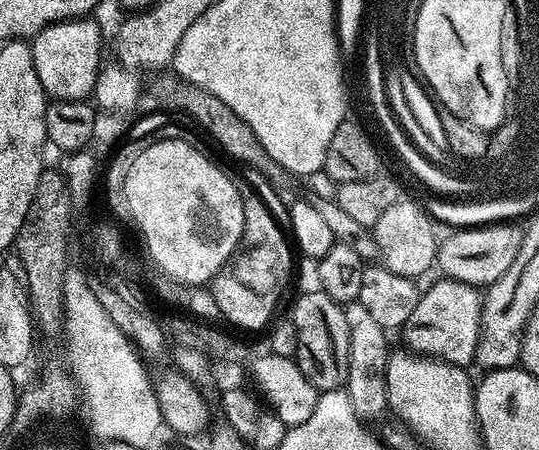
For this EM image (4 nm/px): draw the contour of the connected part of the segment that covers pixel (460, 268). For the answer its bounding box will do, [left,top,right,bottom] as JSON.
[436,221,523,288]

